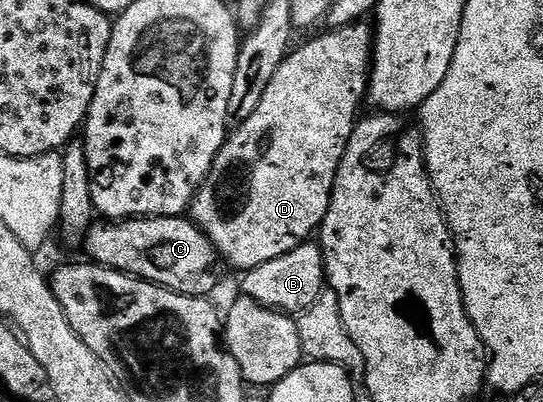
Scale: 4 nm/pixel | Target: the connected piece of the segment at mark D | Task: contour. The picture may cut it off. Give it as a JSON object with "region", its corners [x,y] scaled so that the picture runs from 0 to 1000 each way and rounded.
{"region":[[[661,55],[657,60],[643,60],[632,70],[600,75],[595,90],[586,90],[580,100],[567,102],[558,119],[543,117],[529,137],[527,152],[508,174],[508,184],[501,184],[501,204],[494,204],[494,224],[486,224],[486,244],[479,244],[479,264],[471,264],[464,294],[457,294],[457,303],[436,311],[418,336],[416,358],[405,373],[405,383],[390,413],[387,440],[381,443],[378,458],[372,460],[370,473],[359,488],[354,510],[354,545],[357,555],[387,595],[403,639],[414,654],[418,647],[427,664],[440,667],[440,679],[451,682],[464,667],[486,662],[486,652],[501,652],[508,642],[516,642],[523,632],[545,622],[545,612],[565,604],[576,590],[571,585],[576,577],[580,585],[591,570],[597,542],[604,532],[604,512],[615,480],[619,433],[622,430],[626,403],[634,393],[634,373],[648,343],[654,308],[663,296],[659,266],[665,264],[667,249],[670,259],[678,239],[681,154],[689,127],[689,85],[683,62],[678,62],[680,57]]]}

